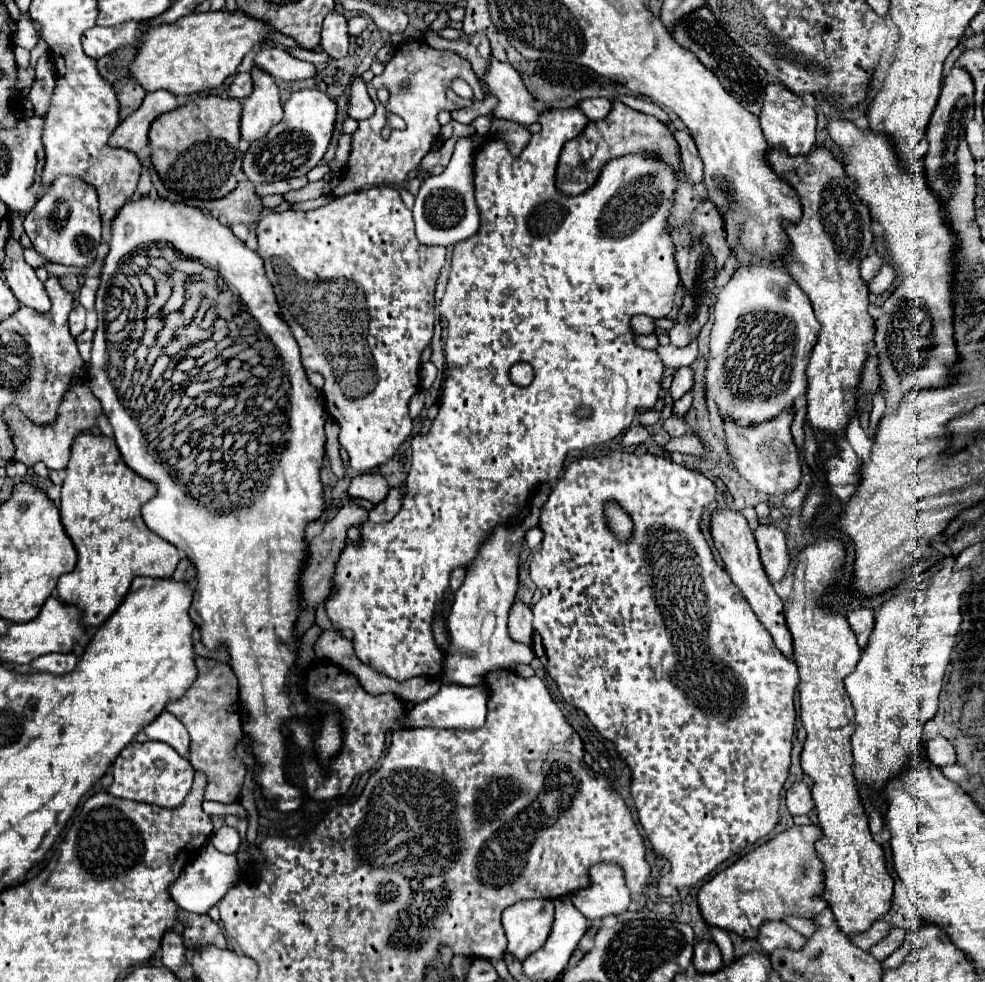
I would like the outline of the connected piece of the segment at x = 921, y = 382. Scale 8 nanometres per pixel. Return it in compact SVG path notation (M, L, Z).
M829 121L829 135L831 139L843 149L847 155L845 167L847 173L855 177L857 189L861 199L869 205L871 215L881 223L885 229L885 243L891 253L893 265L903 269L903 281L893 291L893 295L883 303L885 315L879 319L879 331L875 335L875 343L879 349L879 375L881 387L885 389L887 407L895 407L899 403L899 395L903 391L911 391L911 387L939 387L949 383L947 379L953 377L951 371L959 359L955 341L953 341L953 321L951 321L951 287L947 287L947 275L951 275L951 263L947 263L947 255L951 253L951 231L943 227L943 211L939 211L939 203L935 203L935 195L927 191L925 181L911 175L909 171L899 167L893 141L887 135L861 131L851 121Z

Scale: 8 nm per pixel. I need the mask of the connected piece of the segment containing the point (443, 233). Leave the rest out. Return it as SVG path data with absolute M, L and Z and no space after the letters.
M473 135L459 137L455 141L455 151L441 175L433 175L423 181L413 207L413 219L417 227L417 239L423 245L455 245L479 231L479 207L475 203L473 185Z

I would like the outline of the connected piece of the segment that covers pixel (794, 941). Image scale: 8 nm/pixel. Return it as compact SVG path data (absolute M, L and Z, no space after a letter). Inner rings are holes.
M767 921L761 929L759 929L759 937L757 941L761 943L761 947L771 953L775 949L793 949L799 951L807 945L807 937L803 937L801 933L797 933L795 929L791 929L787 923L779 923L779 921Z

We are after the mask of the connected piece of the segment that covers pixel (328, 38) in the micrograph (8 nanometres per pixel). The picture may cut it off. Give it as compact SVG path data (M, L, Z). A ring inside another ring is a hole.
M337 11L327 15L327 19L323 21L321 47L333 59L341 59L341 57L347 55L347 49L349 49L347 19L343 15L339 15Z

